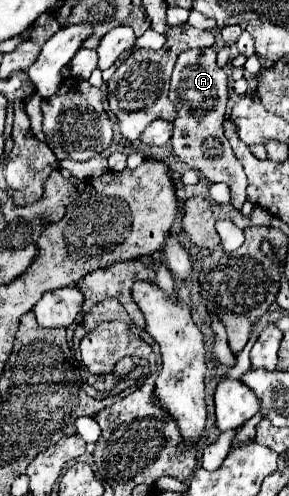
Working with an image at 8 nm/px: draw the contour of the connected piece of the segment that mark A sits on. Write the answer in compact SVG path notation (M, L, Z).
M212 47L190 49L178 55L172 73L172 85L170 85L170 99L178 113L174 121L172 149L192 169L198 169L210 183L218 183L218 181L226 183L230 187L232 205L240 209L246 203L246 175L240 161L234 157L222 129L226 103L228 103L226 79L228 77L224 69L216 63L216 51Z

